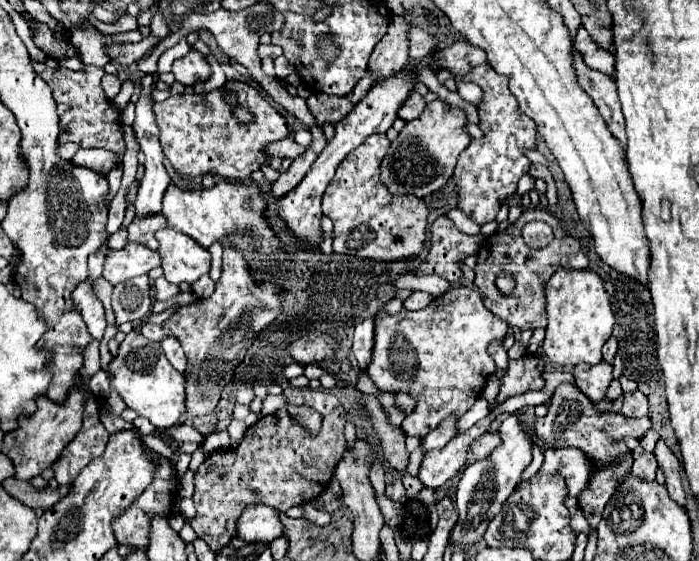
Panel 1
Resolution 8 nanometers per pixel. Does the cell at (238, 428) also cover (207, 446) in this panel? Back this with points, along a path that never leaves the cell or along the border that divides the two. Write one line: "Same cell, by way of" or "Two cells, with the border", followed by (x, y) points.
Two cells, with the border (227, 430), (231, 439), (231, 447), (229, 448), (229, 450)

